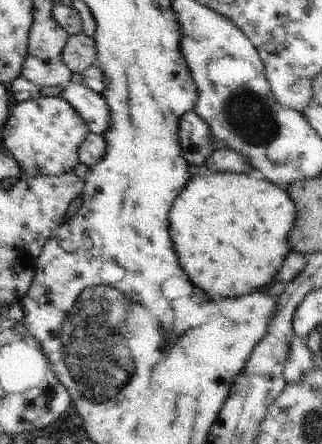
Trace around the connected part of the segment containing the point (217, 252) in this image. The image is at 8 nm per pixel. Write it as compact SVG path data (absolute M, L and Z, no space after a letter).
M203 172L191 177L173 202L169 232L179 262L195 286L219 298L239 298L275 283L283 260L292 250L287 236L296 218L296 206L286 187L256 174L224 172L209 176Z

